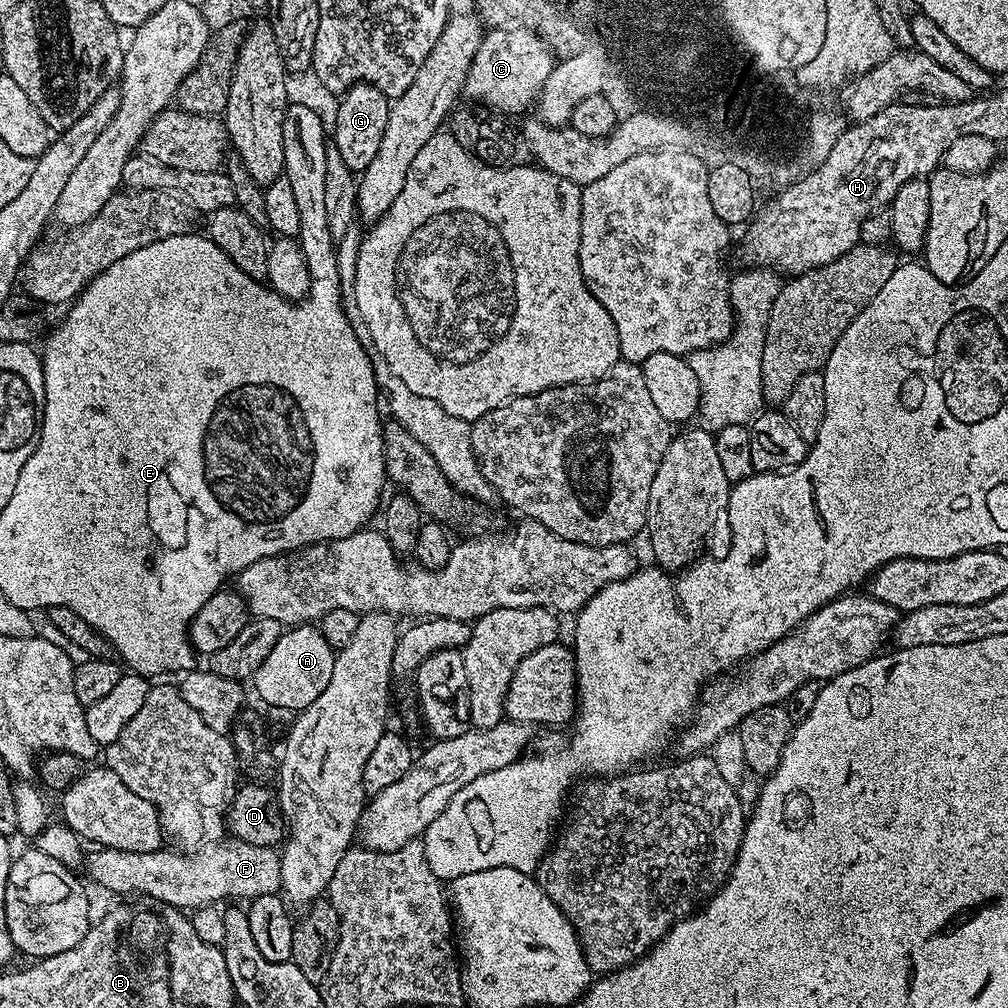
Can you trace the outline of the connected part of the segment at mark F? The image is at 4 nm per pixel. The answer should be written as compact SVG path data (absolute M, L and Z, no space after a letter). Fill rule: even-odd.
M227 838L228 840L220 840L217 844L208 844L201 850L197 856L183 856L180 852L167 852L167 850L161 850L158 852L127 852L126 850L114 850L113 848L97 847L96 852L89 851L86 856L86 873L100 888L105 888L108 892L132 892L134 890L138 892L145 892L148 896L153 896L156 900L161 900L161 905L178 908L181 910L195 910L197 908L207 908L215 905L216 900L224 900L227 896L245 896L245 901L251 902L258 896L270 896L281 891L280 887L280 858L281 853L277 851L275 847L267 848L266 846L251 845L250 842L238 840L235 838Z

